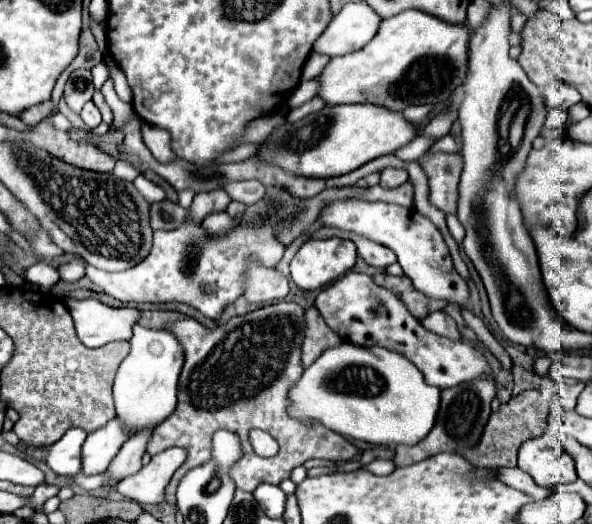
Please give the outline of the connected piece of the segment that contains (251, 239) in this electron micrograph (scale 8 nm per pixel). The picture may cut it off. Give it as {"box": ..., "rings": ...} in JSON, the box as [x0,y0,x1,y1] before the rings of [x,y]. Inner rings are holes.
{"box":[86,186,294,320],"rings":[[[270,186],[260,202],[252,204],[242,218],[234,218],[236,228],[222,238],[206,238],[200,224],[194,226],[186,222],[180,230],[154,232],[152,252],[138,266],[124,272],[104,272],[86,266],[86,276],[120,302],[184,302],[204,316],[220,320],[226,306],[244,294],[246,268],[252,258],[268,268],[274,268],[280,262],[284,246],[270,234],[270,230],[274,230],[278,218],[286,218],[286,214],[294,210],[294,204],[294,196]]]}

